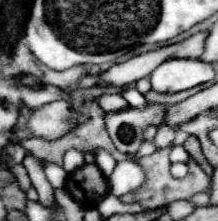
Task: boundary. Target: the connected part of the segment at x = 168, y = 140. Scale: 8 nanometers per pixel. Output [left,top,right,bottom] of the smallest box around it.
[153,125,175,149]

